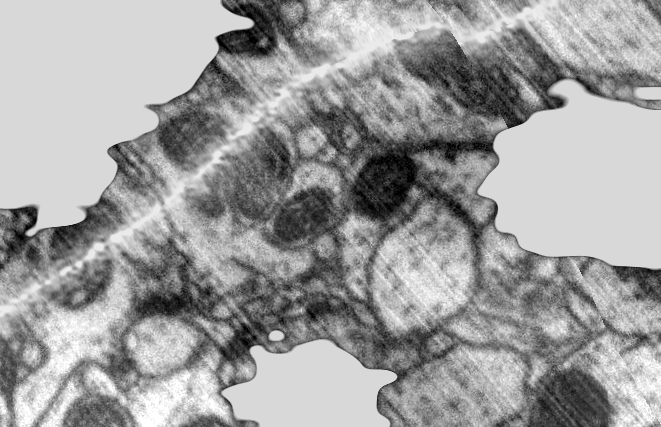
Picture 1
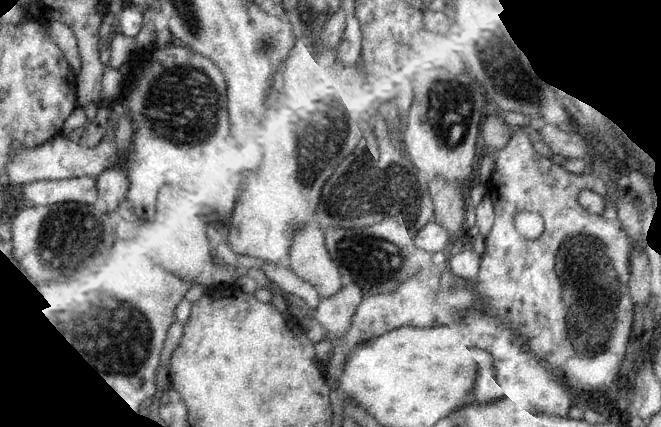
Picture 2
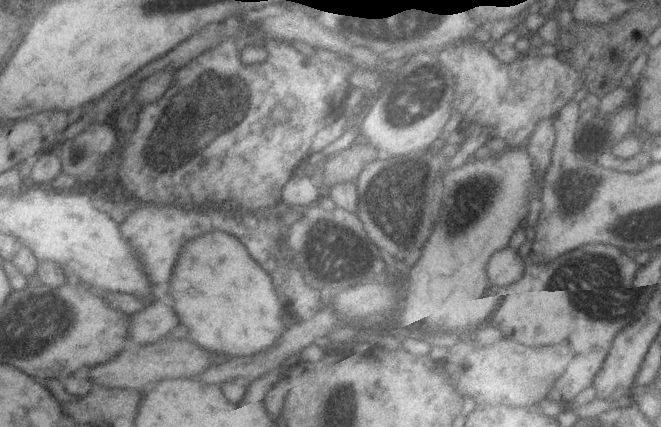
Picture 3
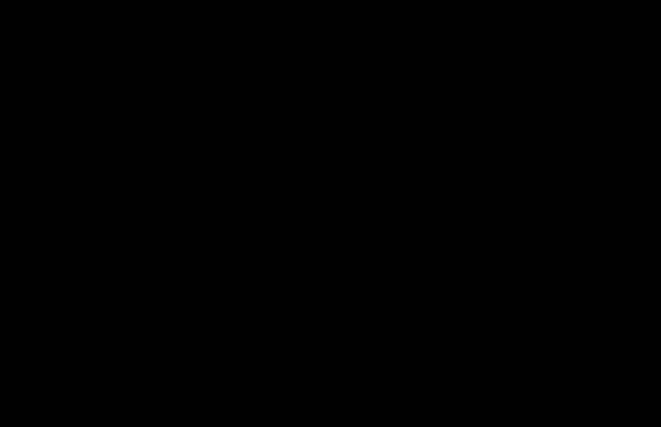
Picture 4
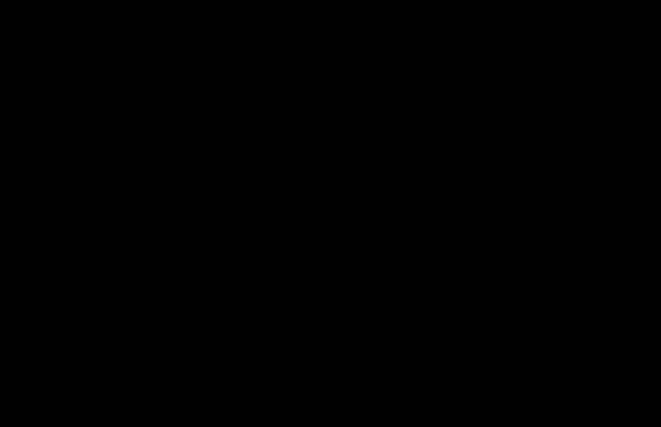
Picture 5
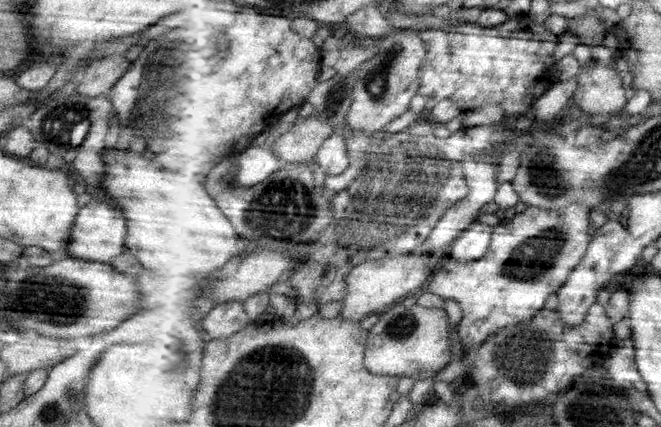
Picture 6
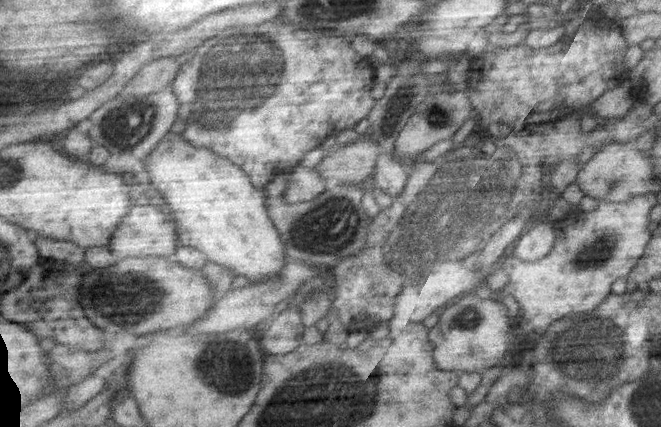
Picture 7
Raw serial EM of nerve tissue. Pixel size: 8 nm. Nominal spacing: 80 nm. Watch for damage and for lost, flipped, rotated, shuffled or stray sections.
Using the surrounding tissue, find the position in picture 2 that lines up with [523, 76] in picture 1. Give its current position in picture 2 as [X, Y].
[631, 322]

